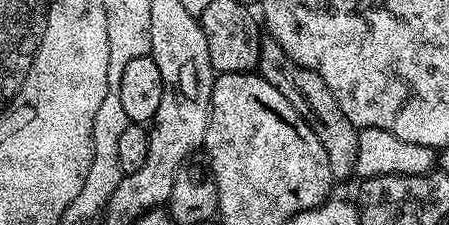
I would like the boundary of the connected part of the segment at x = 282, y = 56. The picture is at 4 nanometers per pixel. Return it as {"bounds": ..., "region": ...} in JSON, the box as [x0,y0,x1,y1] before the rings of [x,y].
{"bounds":[256,37,358,181],"region":[[[271,37],[262,38],[261,60],[257,62],[256,70],[268,83],[275,85],[275,89],[279,89],[279,93],[283,93],[283,97],[287,97],[287,101],[291,101],[291,105],[295,105],[297,112],[311,125],[315,137],[319,137],[319,145],[323,145],[323,150],[327,152],[334,180],[341,181],[348,175],[352,176],[355,172],[358,128],[347,121],[347,113],[339,109],[339,101],[335,101],[331,89],[327,89],[323,77],[296,63]]]}

